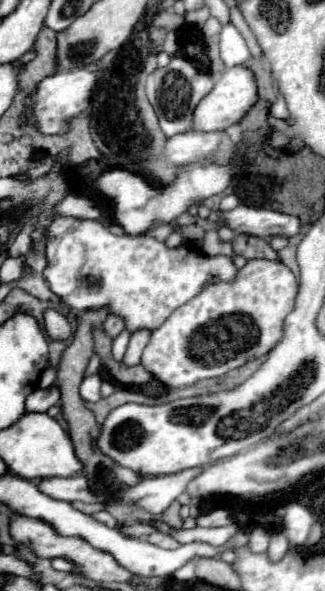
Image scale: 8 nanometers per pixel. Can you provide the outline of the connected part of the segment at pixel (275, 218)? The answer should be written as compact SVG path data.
M231 209L231 211L219 211L221 219L227 227L231 227L235 233L247 233L255 237L267 237L267 235L281 235L281 237L293 237L299 233L301 223L293 215L277 213L271 209Z

